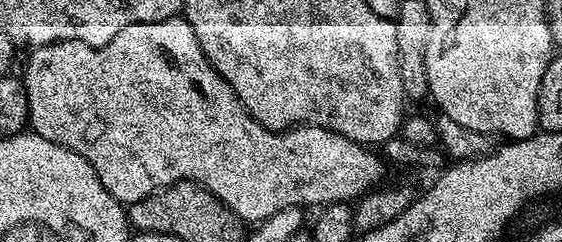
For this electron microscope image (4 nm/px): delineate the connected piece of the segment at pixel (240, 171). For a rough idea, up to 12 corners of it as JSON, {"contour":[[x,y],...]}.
{"contour":[[179,16],[29,51],[28,126],[123,204],[353,203],[371,147],[269,130]]}

